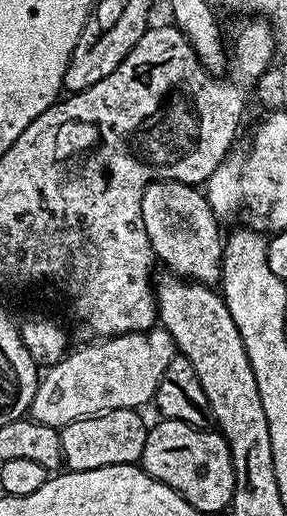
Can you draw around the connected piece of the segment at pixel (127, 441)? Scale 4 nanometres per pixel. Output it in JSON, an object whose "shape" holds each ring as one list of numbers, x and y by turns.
{"shape":[[115,409,90,419,71,421,60,428,61,443,65,447,64,466,70,471,90,471,124,463,136,464,143,453,149,427,141,420,137,409]]}

